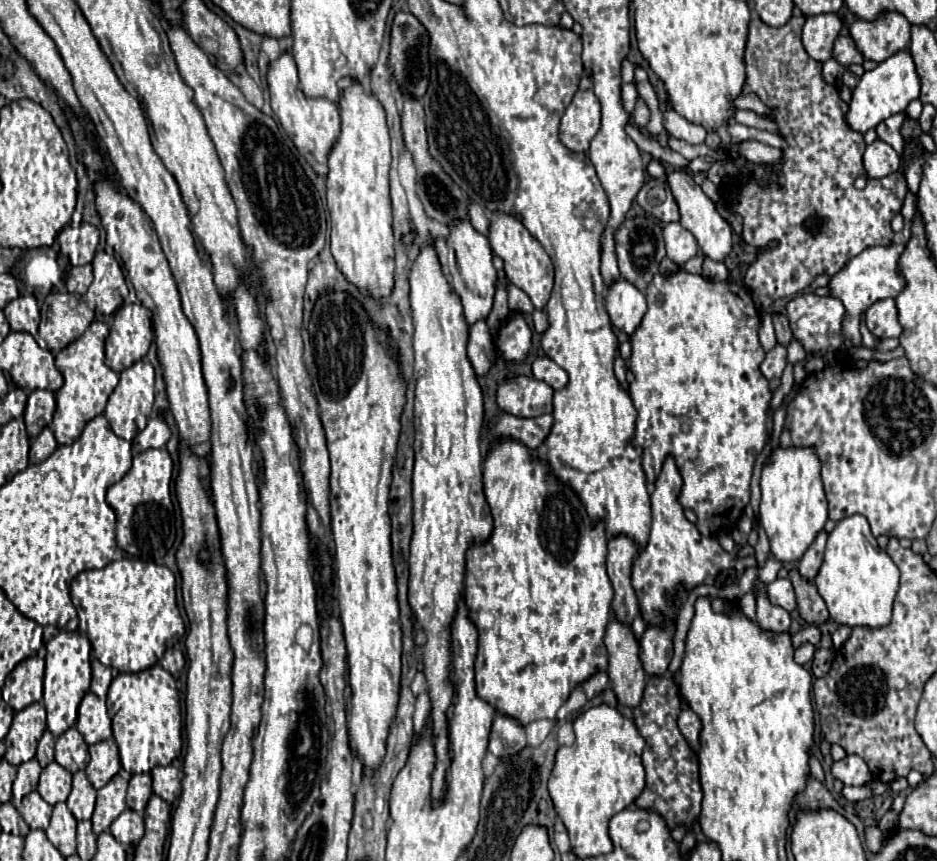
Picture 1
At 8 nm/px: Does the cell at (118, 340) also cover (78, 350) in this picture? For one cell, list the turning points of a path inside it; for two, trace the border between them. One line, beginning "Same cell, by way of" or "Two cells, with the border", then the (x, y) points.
Two cells, with the border (109, 323), (111, 332), (109, 333), (107, 340), (105, 341), (105, 363), (111, 369), (113, 369), (113, 371), (116, 371), (119, 374)

